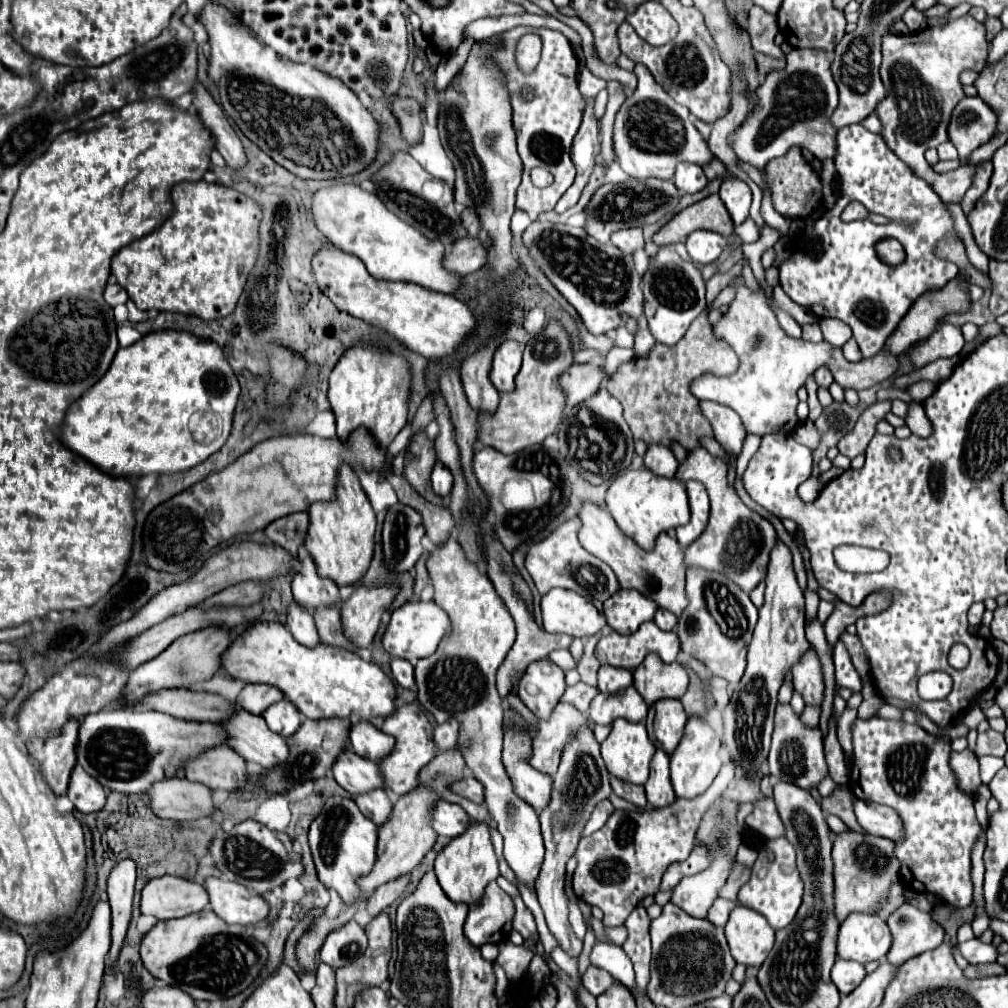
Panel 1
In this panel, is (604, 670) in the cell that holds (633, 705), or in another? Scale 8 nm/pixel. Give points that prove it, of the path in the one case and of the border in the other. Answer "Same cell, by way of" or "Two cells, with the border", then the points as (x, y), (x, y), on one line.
Two cells, with the border (600, 692), (606, 694), (615, 694), (618, 692), (622, 692), (623, 689), (632, 686)

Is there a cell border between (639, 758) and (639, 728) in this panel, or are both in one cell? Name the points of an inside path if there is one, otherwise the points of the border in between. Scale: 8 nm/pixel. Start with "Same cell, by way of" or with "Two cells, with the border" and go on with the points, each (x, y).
Same cell, by way of (640, 747)

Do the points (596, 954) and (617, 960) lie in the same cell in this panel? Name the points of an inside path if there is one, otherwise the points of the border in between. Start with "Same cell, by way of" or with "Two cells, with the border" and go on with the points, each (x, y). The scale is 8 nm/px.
Same cell, by way of (607, 962)

